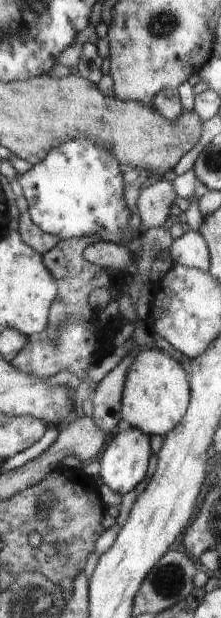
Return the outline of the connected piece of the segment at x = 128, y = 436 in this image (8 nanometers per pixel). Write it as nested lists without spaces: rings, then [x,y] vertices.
[[[124,425],[103,451],[99,459],[99,475],[109,489],[120,493],[122,497],[143,481],[149,459],[151,445],[147,434],[139,428]]]

